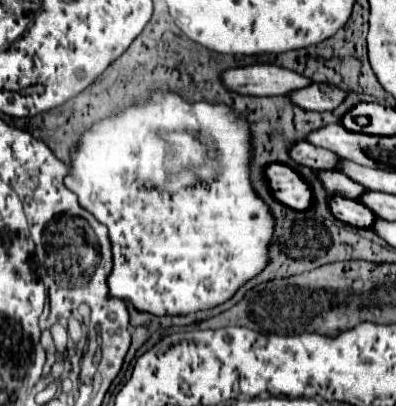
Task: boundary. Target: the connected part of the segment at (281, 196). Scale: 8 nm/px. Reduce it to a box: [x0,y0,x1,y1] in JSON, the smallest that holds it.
[264,164,310,210]

